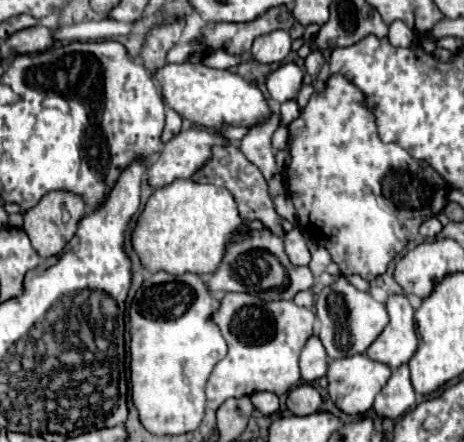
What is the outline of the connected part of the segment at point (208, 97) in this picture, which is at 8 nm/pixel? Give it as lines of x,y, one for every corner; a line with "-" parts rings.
184,62
166,64
154,72
160,82
162,100
168,108
178,112
182,120
206,128
226,128
226,126
254,126
272,114
270,102
264,100
262,92
248,80
228,70
214,70
204,64

